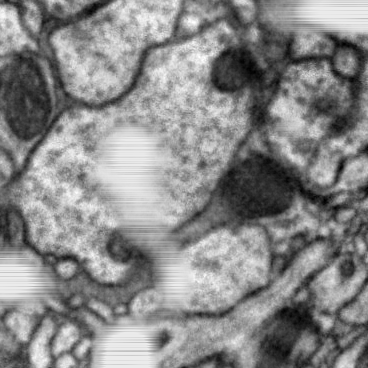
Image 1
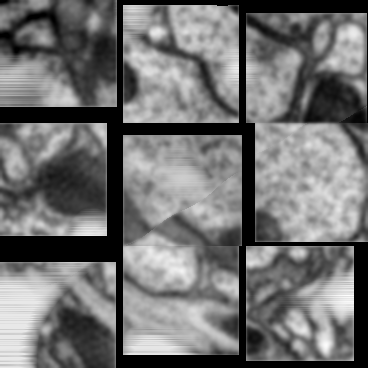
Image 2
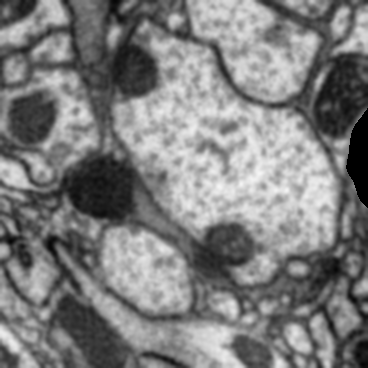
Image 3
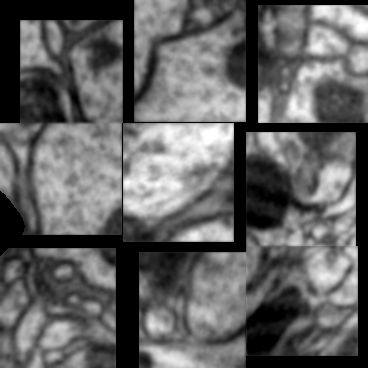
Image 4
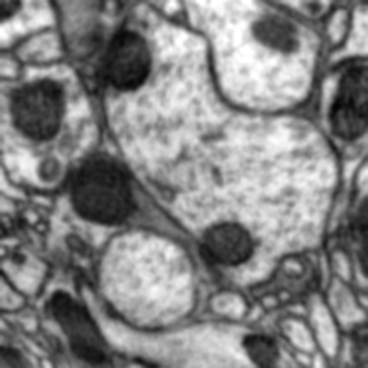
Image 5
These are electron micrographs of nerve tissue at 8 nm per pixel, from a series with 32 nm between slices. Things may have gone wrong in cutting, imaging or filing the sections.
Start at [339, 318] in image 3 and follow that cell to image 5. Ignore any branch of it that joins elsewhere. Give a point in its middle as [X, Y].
[342, 300]

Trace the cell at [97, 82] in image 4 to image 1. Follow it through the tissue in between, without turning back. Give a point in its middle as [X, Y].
[97, 56]

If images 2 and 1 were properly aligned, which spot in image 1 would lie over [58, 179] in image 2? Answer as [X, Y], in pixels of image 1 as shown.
[281, 181]

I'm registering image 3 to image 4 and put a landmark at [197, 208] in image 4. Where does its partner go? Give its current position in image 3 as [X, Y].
[159, 219]

